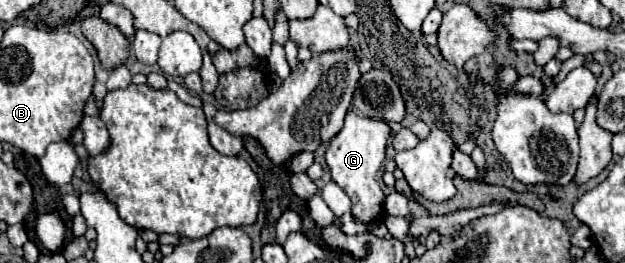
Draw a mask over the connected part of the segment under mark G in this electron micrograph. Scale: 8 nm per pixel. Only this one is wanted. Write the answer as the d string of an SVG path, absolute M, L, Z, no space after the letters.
M350 110L346 114L344 128L330 140L326 150L326 162L332 172L332 180L348 194L352 202L352 216L362 224L378 222L384 218L382 204L386 200L386 194L380 188L380 184L374 180L374 176L384 162L384 152L390 136L392 130L384 120L362 118Z

